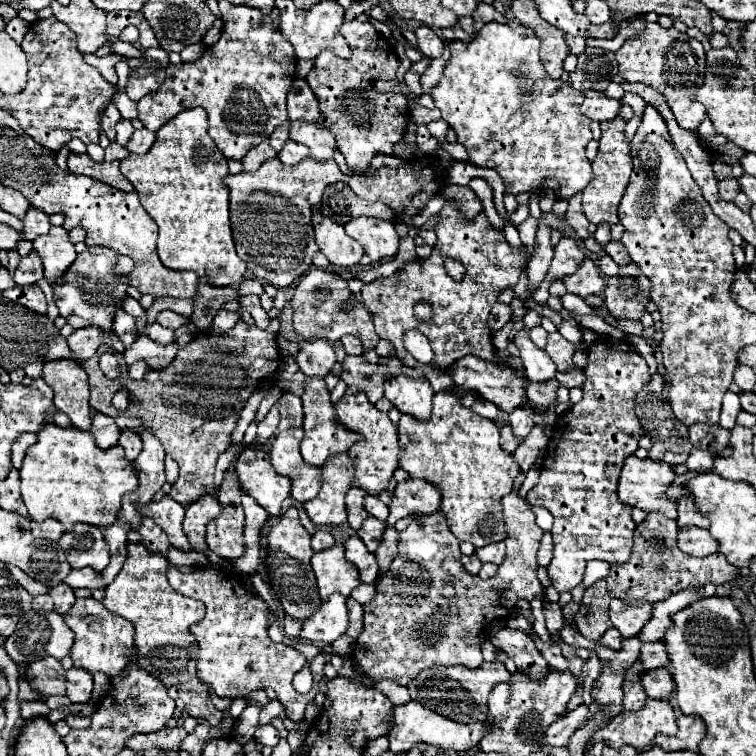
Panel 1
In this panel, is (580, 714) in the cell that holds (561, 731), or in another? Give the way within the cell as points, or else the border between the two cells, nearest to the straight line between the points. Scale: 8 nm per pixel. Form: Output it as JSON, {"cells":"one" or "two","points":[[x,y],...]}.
{"cells":"one","points":[[569,725]]}

